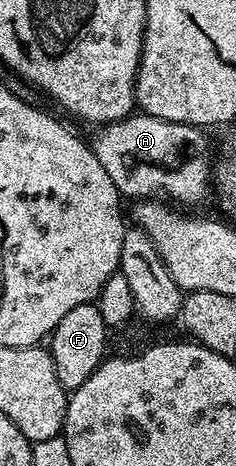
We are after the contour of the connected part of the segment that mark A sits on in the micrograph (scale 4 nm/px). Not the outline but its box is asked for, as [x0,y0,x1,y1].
[92,113,211,209]

